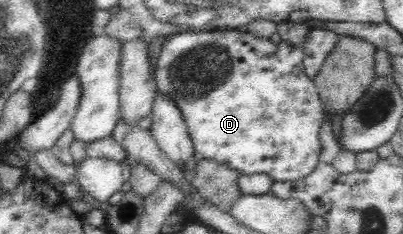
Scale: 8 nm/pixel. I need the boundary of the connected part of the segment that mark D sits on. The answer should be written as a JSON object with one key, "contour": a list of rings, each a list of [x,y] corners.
{"contour":[[[212,30],[212,32],[178,32],[164,39],[160,50],[157,69],[154,74],[157,90],[170,95],[180,107],[182,116],[187,124],[188,132],[192,137],[196,162],[203,159],[214,160],[220,164],[226,164],[229,168],[240,174],[264,174],[273,182],[287,182],[303,180],[318,167],[322,145],[320,145],[320,127],[324,120],[323,108],[312,77],[305,71],[304,51],[302,47],[289,47],[283,42],[274,45],[268,38],[258,38],[249,31],[236,30]]]}

